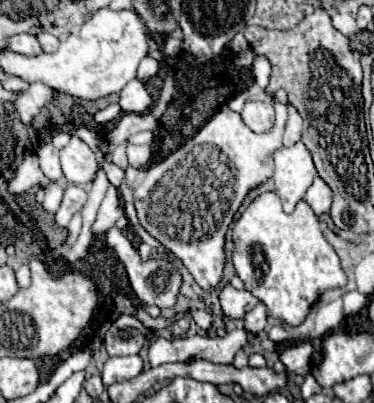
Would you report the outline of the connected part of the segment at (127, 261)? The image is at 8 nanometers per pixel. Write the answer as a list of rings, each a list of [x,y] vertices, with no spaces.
[[[111,227],[107,231],[107,245],[115,249],[117,257],[123,261],[125,269],[127,269],[127,275],[129,275],[129,283],[137,295],[137,299],[141,303],[147,303],[147,305],[157,305],[159,309],[167,309],[167,307],[173,307],[177,303],[177,297],[179,297],[179,289],[181,289],[181,275],[175,267],[175,263],[167,257],[151,257],[147,261],[141,259],[139,251],[129,243],[129,239],[117,229],[117,227]]]

